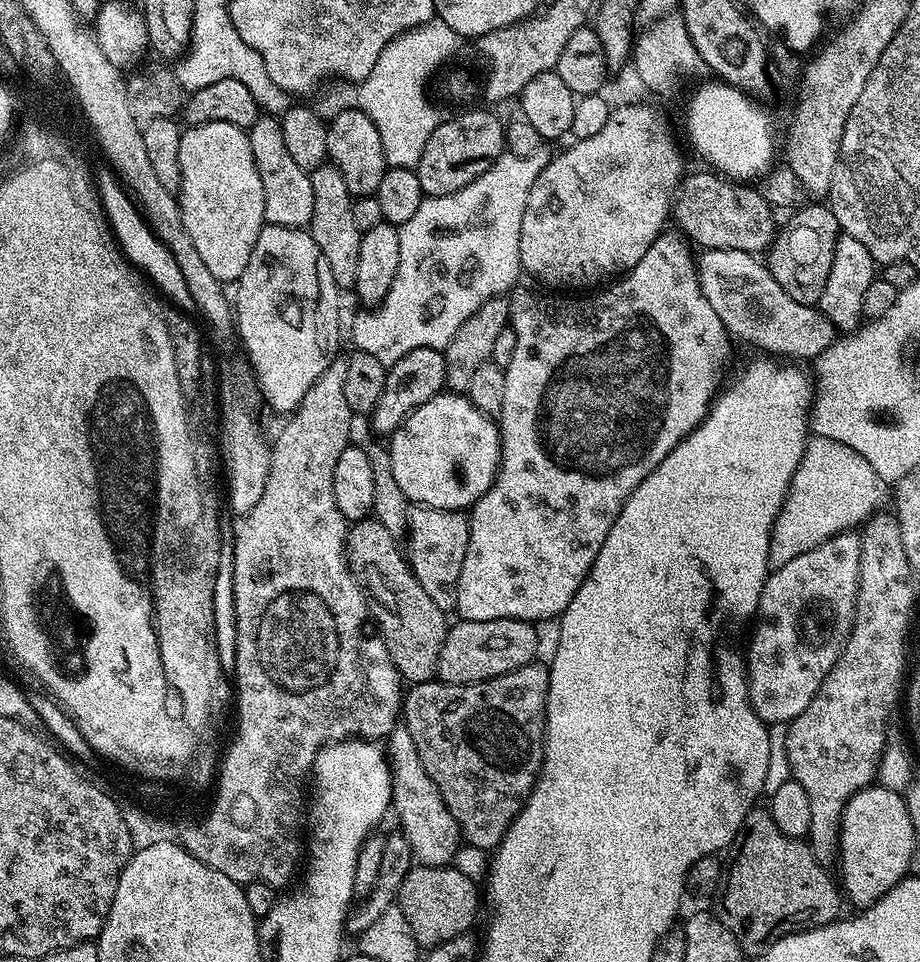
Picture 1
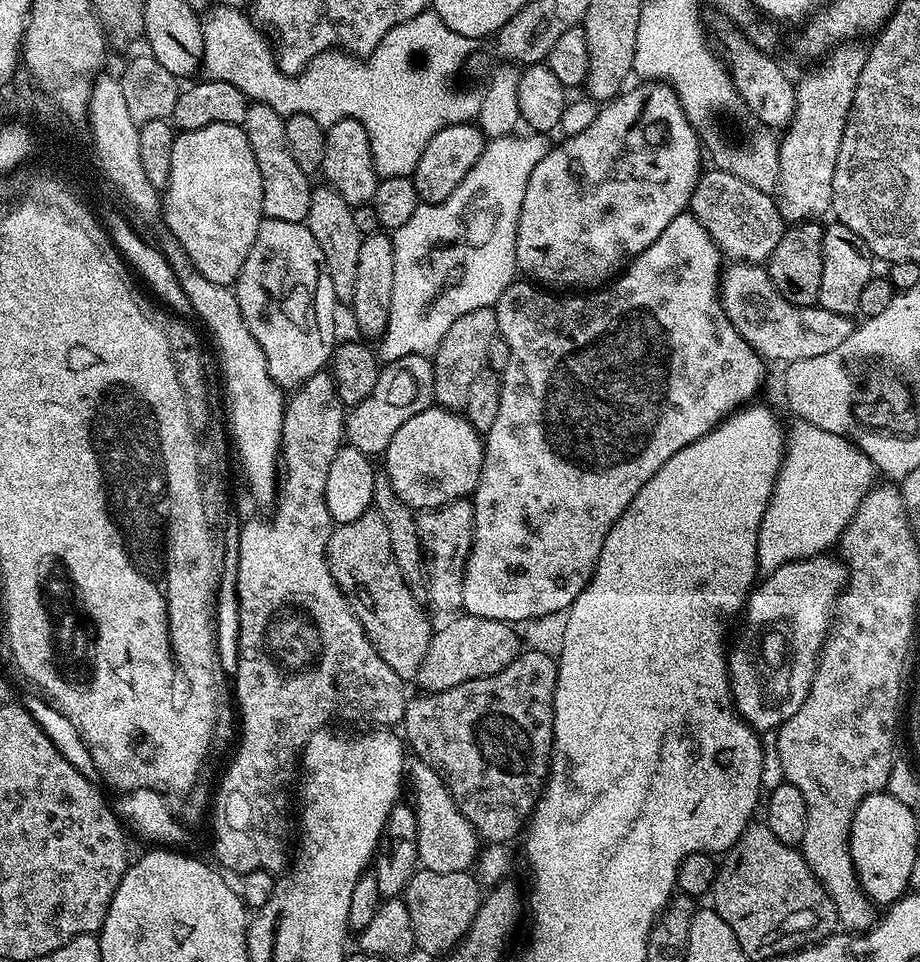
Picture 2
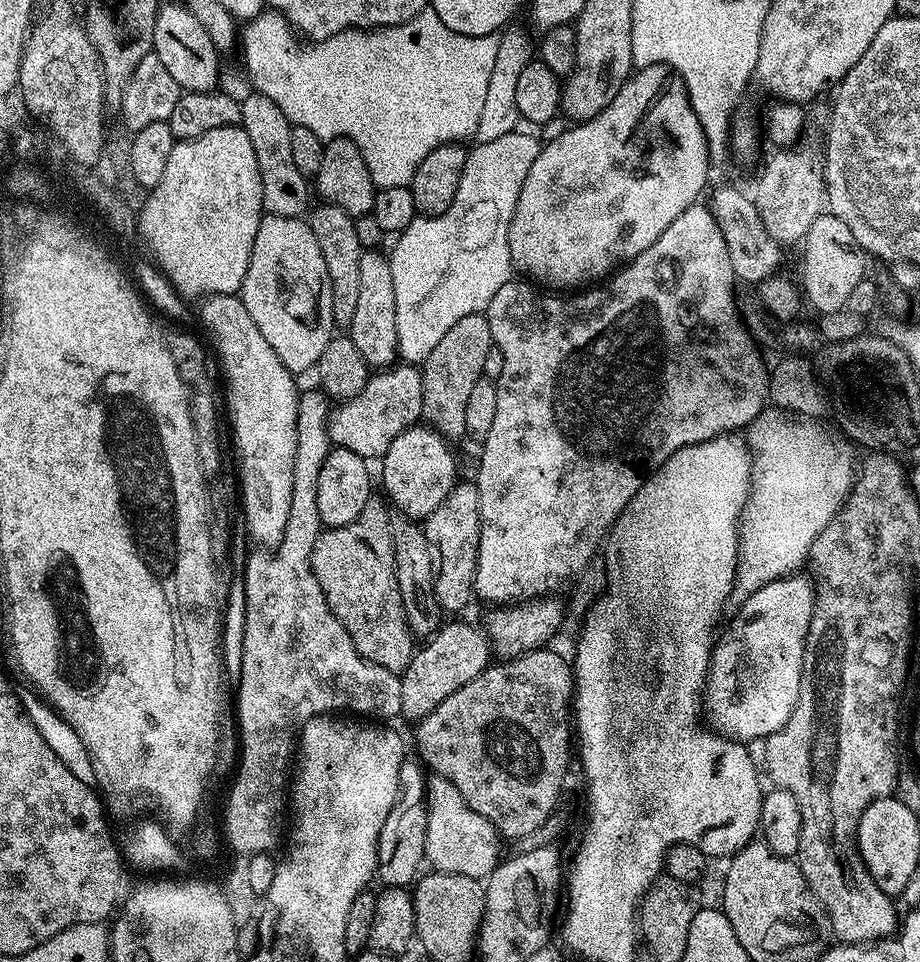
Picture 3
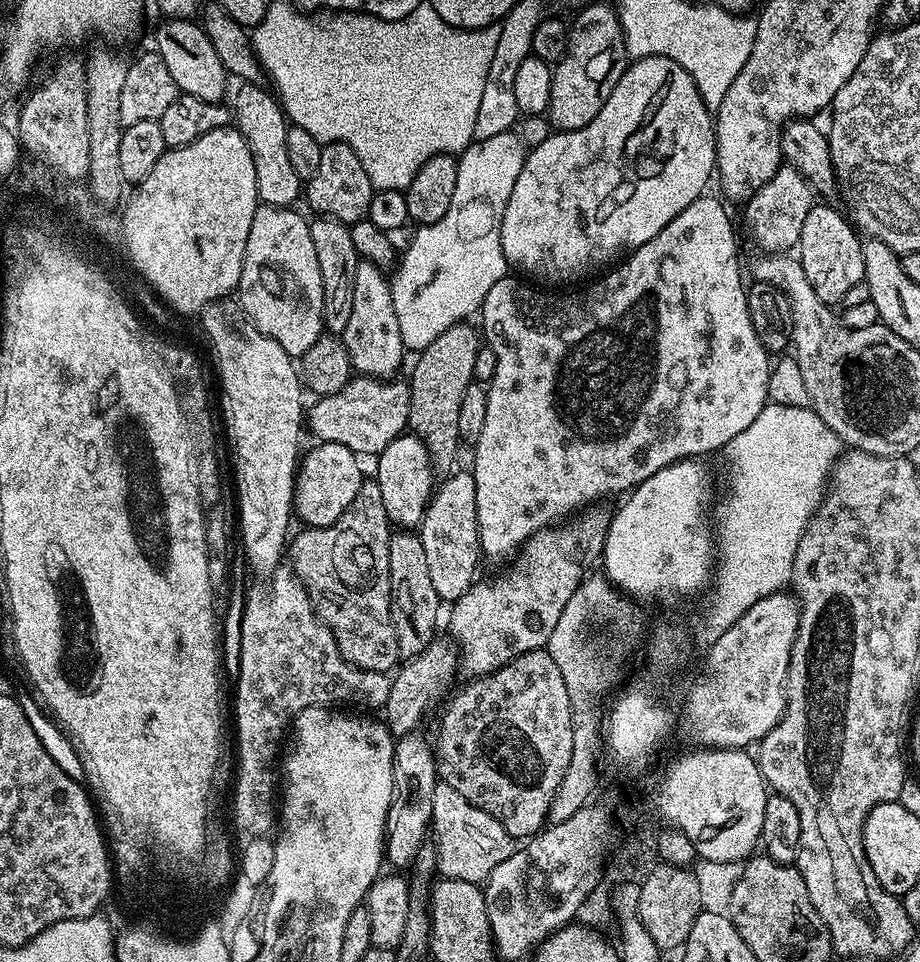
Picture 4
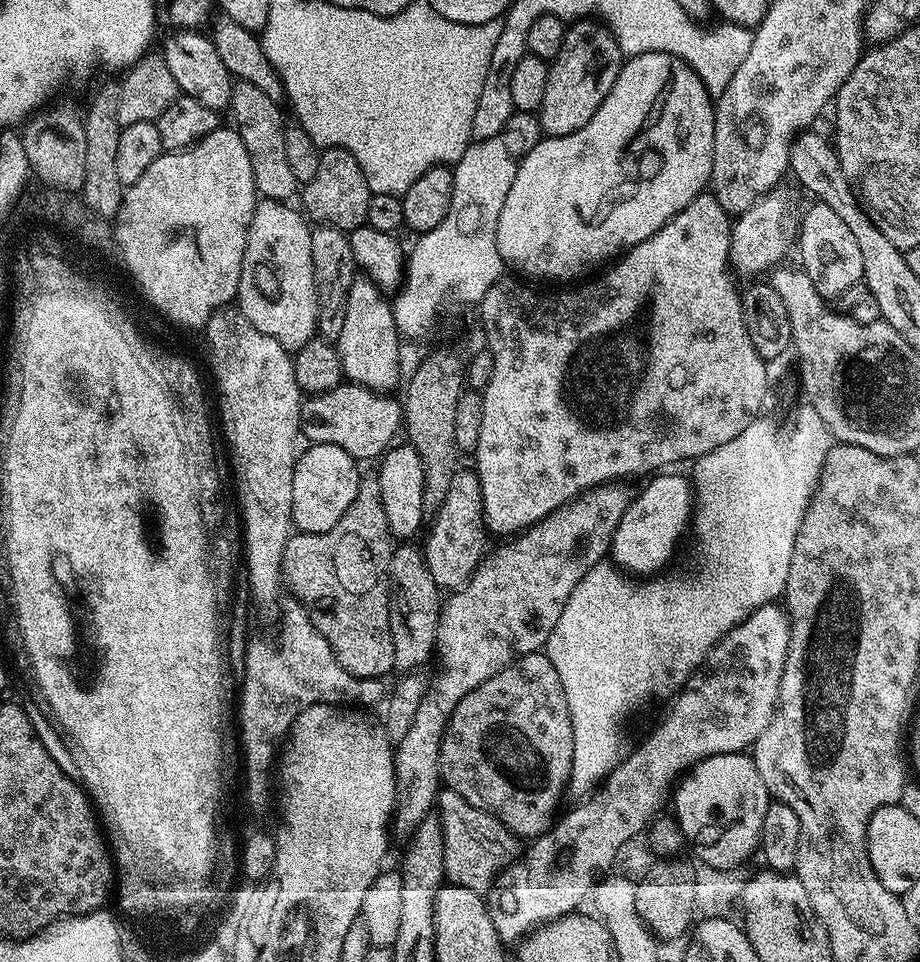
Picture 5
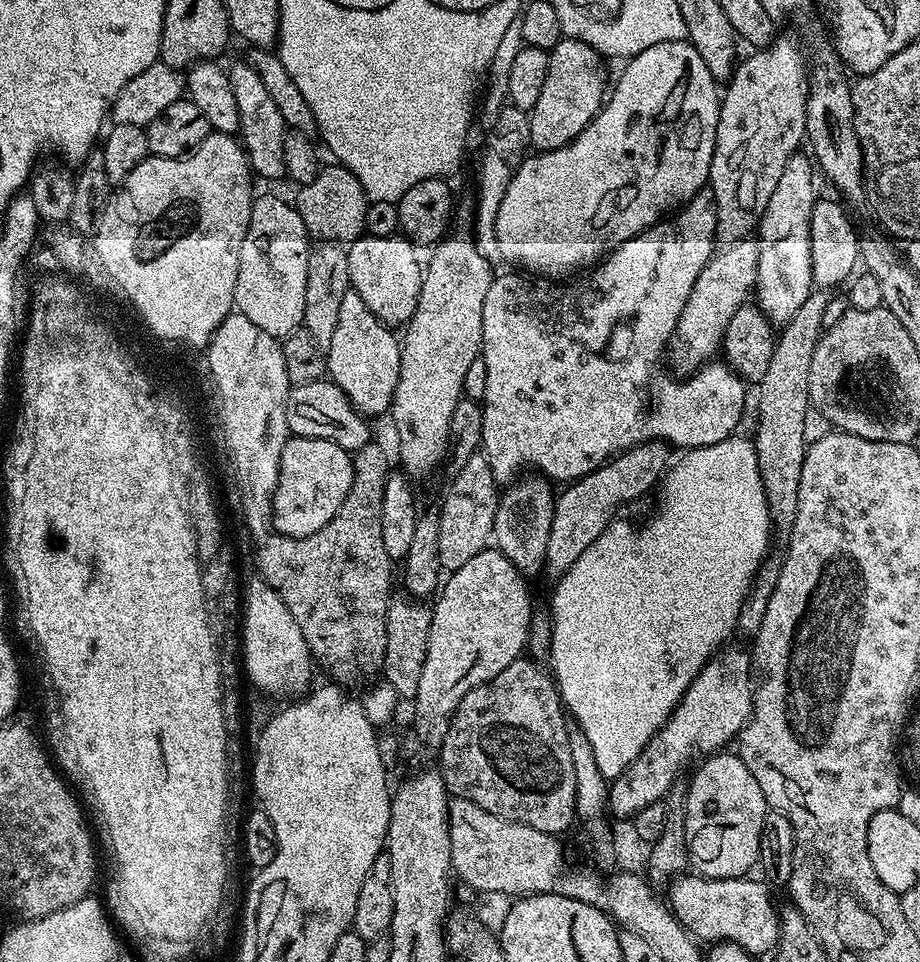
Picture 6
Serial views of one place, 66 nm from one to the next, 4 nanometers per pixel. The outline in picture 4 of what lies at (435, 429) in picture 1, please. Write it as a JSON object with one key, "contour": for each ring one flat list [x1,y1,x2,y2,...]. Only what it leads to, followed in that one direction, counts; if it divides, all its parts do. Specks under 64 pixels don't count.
{"contour":[[401,434,375,457,374,464,374,479,378,482,378,490,382,490,382,502,386,505,389,521,404,530,415,529,434,496,432,459,428,457,426,446,414,434]]}

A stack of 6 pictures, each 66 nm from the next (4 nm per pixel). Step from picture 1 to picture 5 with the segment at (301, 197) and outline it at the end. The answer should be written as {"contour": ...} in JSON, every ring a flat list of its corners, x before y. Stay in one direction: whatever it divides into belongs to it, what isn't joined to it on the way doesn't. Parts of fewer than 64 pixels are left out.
{"contour":[[236,80,232,85,231,123,236,133,242,138,242,146,246,146,246,154,250,154,250,170,254,170,254,182,257,193,266,200,287,201,292,191,297,191,298,182,290,171,290,162,286,162,286,138,284,129,286,121,281,105,270,102,258,86,245,80]]}

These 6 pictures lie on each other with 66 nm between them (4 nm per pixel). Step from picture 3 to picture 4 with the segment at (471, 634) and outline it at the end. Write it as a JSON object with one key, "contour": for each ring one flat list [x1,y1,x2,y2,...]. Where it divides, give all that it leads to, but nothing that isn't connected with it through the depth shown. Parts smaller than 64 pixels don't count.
{"contour":[[437,638,422,654,405,659,395,669,390,686,390,698,386,698,382,709,383,719,389,731,396,738,417,731,421,727,420,718,427,712,428,706,443,692,444,687,458,673,458,649,451,639]]}

